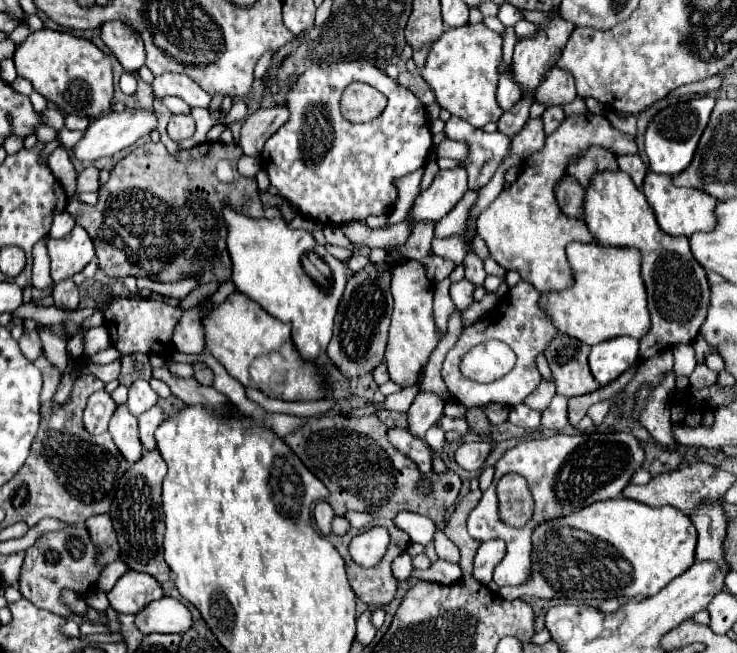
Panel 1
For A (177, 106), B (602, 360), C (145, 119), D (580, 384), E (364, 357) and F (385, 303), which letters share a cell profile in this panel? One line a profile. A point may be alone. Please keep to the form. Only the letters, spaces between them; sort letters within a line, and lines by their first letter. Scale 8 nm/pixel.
A
B
C
D
E F

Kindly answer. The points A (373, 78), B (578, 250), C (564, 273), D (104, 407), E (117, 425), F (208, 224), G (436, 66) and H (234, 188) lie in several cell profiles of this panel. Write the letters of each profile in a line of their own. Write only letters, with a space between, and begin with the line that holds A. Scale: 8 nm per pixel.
A
B
C
D
E
F H
G

